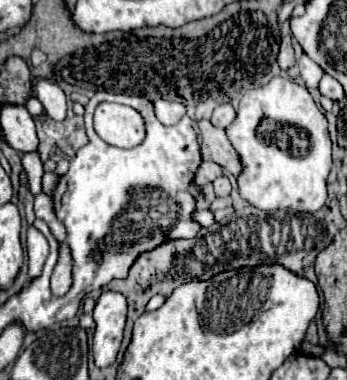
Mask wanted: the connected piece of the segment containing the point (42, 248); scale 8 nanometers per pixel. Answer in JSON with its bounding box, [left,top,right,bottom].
[26,225,48,281]

